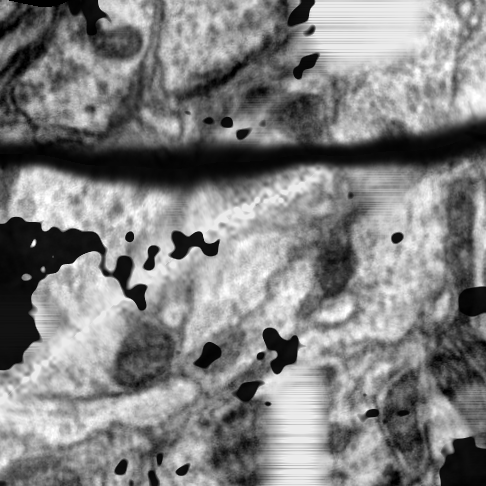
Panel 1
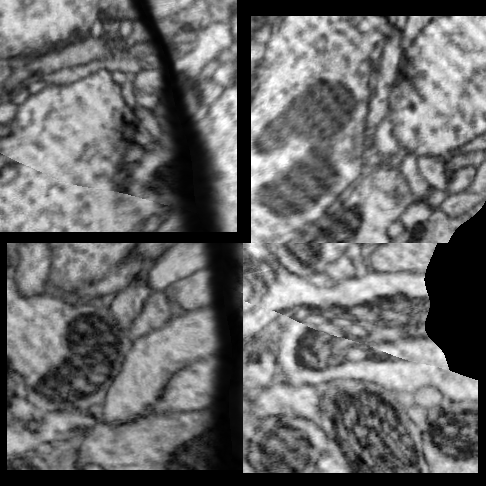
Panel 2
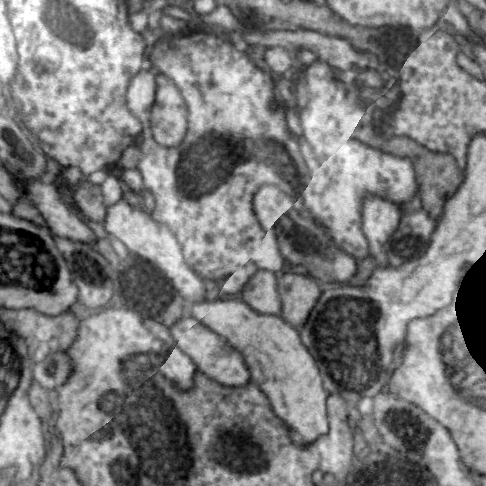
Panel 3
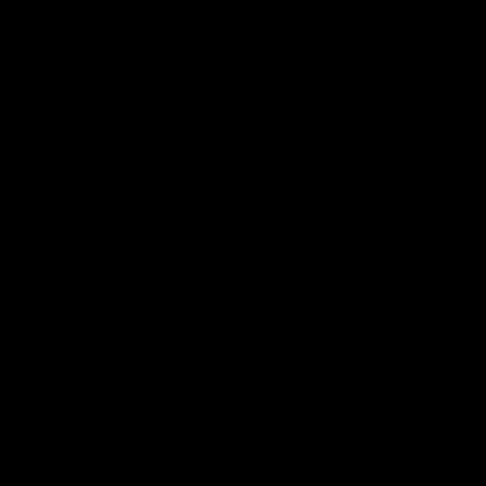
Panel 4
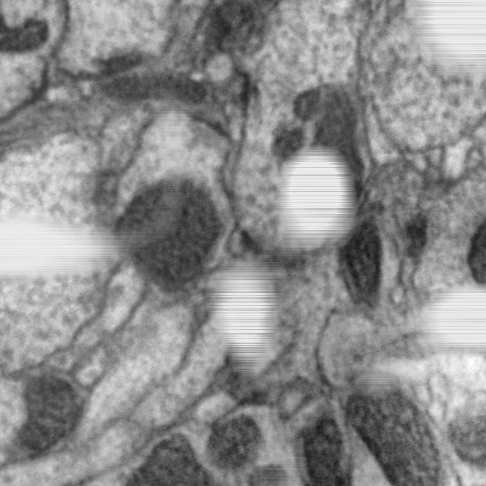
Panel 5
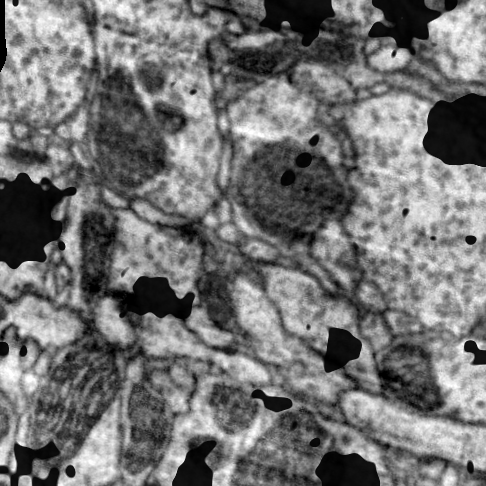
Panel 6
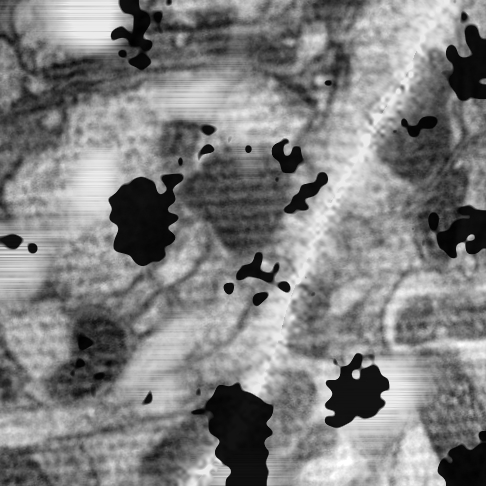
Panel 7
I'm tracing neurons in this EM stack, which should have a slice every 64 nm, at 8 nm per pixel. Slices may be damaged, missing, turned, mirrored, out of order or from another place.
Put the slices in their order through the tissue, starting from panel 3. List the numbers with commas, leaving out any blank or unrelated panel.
3, 2, 7, 5, 6, 1

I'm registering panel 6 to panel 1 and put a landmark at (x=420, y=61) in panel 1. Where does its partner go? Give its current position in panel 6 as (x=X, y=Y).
(x=128, y=8)

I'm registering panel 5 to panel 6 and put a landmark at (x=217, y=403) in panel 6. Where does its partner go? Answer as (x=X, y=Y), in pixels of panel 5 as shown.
(x=249, y=435)

